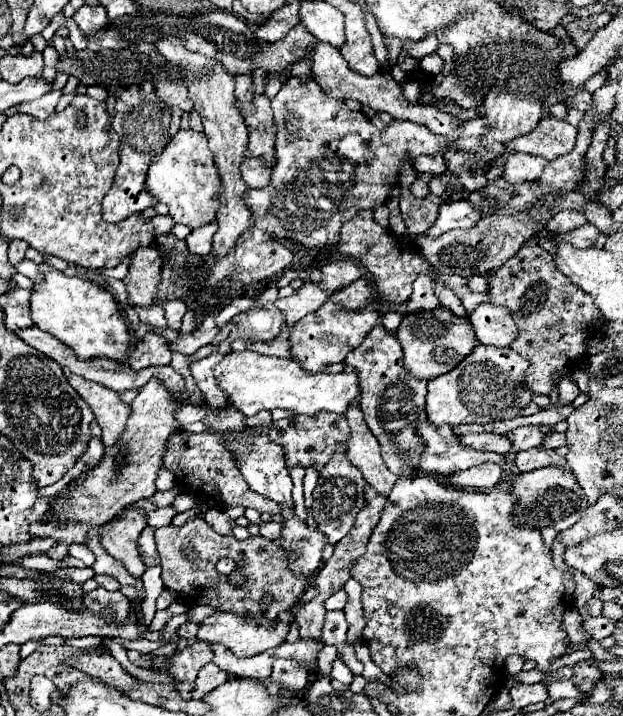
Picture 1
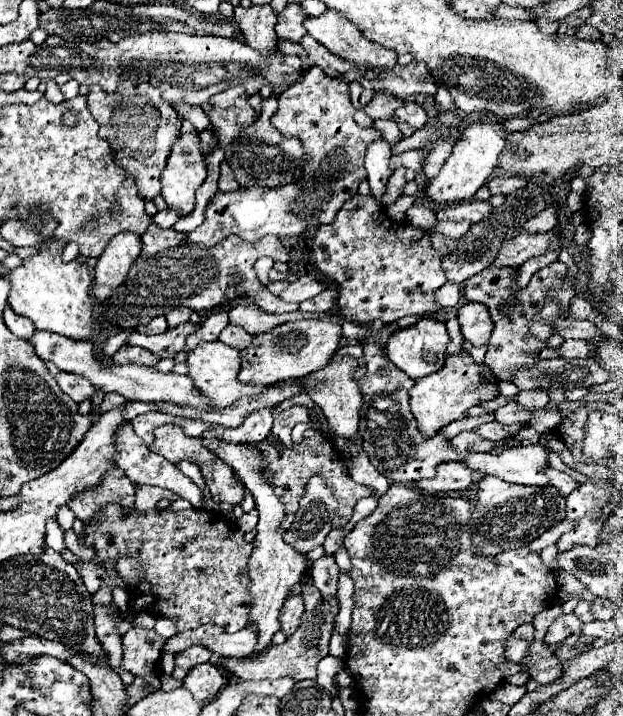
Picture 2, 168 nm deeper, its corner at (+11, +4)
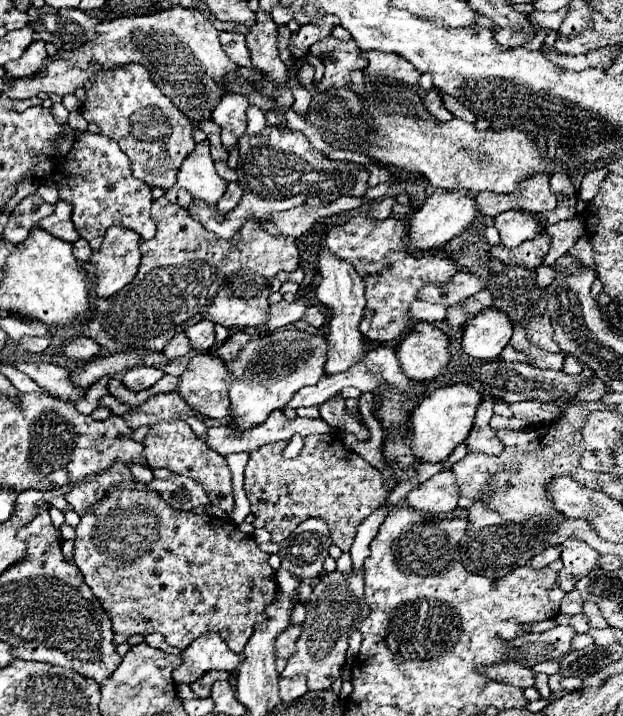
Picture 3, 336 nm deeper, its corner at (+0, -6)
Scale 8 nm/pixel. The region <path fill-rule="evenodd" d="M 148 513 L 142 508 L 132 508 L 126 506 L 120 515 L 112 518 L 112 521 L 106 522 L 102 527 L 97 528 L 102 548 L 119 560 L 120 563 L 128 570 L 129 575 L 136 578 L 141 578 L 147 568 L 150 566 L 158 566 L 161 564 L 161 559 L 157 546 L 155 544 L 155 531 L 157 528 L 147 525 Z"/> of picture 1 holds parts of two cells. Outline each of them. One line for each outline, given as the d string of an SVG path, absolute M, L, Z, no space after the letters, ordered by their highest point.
M126 506L120 515L97 528L102 548L119 560L129 575L141 578L147 570L137 546L140 533L147 525L148 513L142 508Z
M146 525L137 541L137 546L139 546L139 551L143 557L143 564L146 568L161 564L159 552L155 544L156 529L157 528L153 528L153 526Z

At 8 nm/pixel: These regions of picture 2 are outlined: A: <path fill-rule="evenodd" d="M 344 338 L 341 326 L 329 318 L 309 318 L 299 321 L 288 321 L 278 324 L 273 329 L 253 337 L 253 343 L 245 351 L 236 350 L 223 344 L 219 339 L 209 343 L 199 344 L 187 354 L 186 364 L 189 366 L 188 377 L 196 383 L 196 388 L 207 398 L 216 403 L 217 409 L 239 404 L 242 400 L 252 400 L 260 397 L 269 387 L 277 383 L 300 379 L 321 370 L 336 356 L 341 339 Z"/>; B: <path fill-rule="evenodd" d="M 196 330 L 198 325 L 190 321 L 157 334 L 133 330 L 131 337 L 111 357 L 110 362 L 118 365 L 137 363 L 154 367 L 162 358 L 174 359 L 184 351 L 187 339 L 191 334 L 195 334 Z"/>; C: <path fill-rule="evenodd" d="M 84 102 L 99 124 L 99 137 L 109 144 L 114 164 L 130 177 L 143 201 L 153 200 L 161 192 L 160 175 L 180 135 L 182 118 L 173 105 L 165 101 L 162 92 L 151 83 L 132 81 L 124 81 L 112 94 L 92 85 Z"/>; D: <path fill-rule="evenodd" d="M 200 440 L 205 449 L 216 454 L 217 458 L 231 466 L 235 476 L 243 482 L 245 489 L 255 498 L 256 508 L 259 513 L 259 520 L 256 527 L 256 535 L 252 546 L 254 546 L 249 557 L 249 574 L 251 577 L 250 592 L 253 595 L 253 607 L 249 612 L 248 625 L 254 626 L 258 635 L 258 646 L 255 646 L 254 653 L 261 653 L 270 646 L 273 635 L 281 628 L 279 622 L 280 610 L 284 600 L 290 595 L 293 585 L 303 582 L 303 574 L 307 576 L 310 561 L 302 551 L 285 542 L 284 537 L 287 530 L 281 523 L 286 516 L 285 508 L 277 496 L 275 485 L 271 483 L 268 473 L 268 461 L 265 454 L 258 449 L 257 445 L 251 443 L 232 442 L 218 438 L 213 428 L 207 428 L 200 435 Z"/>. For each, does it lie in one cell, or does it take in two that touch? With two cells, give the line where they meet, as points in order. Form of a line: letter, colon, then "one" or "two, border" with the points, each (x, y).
A: two, border (242, 351), (242, 365), (237, 375), (239, 379), (244, 382), (270, 386)
B: two, border (126, 343), (151, 350), (161, 358)
C: one
D: one

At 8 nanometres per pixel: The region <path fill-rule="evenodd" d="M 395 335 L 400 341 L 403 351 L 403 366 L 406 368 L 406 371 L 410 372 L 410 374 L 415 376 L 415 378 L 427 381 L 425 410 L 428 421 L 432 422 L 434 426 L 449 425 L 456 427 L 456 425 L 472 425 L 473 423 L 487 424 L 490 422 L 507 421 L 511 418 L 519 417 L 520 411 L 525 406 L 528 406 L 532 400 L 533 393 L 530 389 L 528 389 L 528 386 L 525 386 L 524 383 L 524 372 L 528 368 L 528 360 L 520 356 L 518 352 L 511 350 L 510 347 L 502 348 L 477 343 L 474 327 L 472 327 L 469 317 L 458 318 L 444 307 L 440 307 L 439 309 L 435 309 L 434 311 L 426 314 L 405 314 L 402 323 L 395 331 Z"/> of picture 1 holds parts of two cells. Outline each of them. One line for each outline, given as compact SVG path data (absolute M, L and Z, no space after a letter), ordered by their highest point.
M440 307L430 313L405 314L395 331L403 351L403 366L415 378L430 381L451 372L477 346L477 338L469 317L458 318Z
M477 343L470 355L466 356L454 370L438 378L427 381L426 415L434 426L487 424L490 422L507 421L519 417L520 411L528 406L533 393L525 386L524 372L528 368L528 360L520 356L510 347L495 347Z

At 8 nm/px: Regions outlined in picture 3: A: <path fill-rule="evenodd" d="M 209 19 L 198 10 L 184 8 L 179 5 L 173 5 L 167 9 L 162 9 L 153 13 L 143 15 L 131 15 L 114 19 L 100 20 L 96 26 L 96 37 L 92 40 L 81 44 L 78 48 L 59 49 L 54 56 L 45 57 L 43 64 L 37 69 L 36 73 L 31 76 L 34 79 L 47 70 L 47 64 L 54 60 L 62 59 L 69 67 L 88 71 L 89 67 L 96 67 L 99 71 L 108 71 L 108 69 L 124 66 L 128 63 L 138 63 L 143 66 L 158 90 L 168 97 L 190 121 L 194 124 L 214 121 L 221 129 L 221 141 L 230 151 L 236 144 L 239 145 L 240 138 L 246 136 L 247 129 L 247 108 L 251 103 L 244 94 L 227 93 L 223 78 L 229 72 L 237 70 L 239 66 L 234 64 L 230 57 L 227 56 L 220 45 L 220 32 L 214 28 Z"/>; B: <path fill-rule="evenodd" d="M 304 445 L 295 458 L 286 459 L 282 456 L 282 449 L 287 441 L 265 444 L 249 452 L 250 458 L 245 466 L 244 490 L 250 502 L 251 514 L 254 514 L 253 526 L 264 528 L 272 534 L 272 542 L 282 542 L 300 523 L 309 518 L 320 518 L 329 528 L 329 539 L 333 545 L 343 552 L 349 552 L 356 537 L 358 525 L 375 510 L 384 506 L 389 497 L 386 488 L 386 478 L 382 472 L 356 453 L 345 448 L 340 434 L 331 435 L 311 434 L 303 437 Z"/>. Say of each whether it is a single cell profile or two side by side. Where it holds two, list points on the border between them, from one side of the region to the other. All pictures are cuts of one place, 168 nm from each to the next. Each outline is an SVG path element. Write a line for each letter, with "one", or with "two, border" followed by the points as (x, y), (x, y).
A: two, border (227, 94), (212, 110), (211, 120)
B: one

